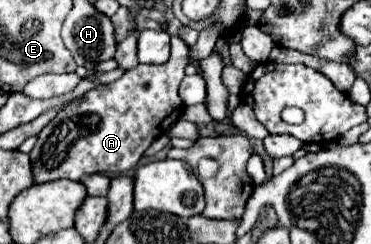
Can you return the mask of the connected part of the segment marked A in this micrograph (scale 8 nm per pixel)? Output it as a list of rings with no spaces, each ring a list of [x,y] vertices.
[[[171,37],[171,57],[163,65],[137,65],[121,79],[107,87],[95,87],[85,93],[81,101],[71,103],[63,109],[49,125],[37,135],[37,143],[31,149],[31,165],[35,171],[35,181],[57,181],[73,179],[79,181],[91,173],[119,175],[137,165],[145,149],[153,139],[163,135],[167,127],[179,119],[183,103],[177,93],[187,67],[185,41],[181,37]]]

